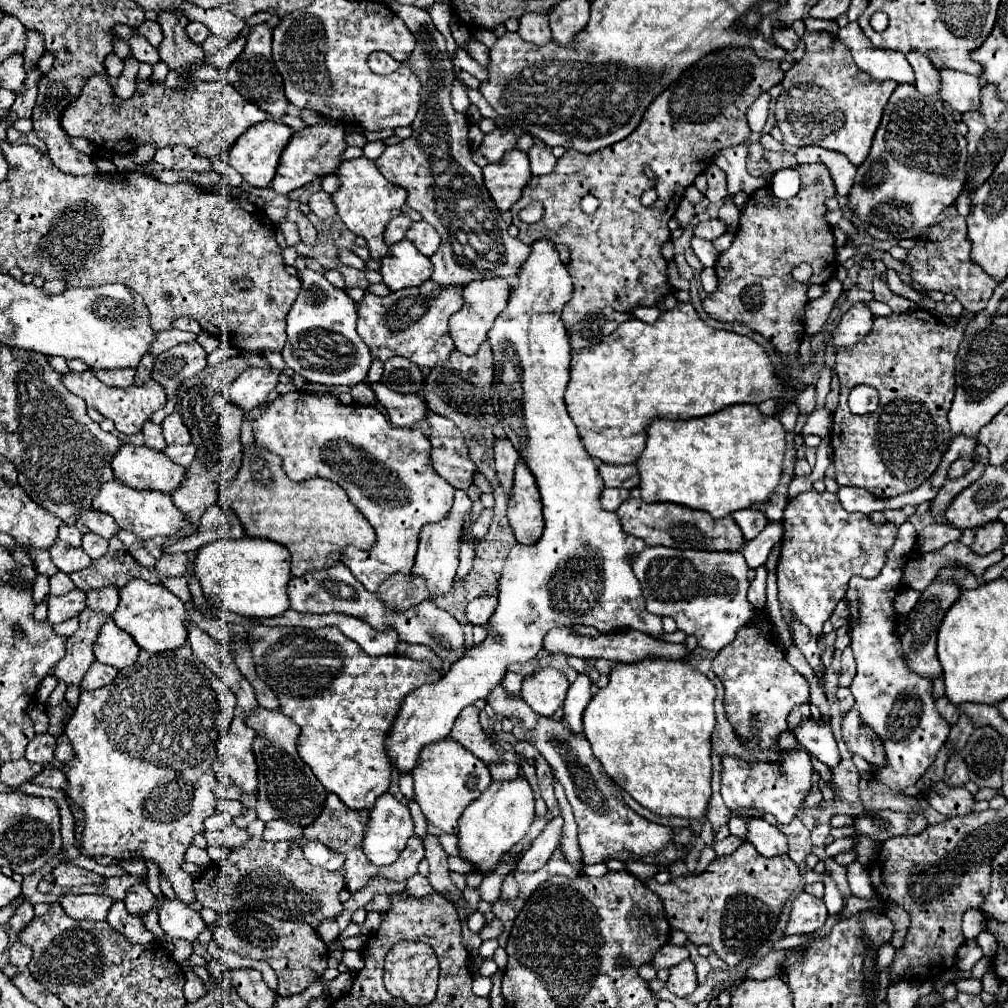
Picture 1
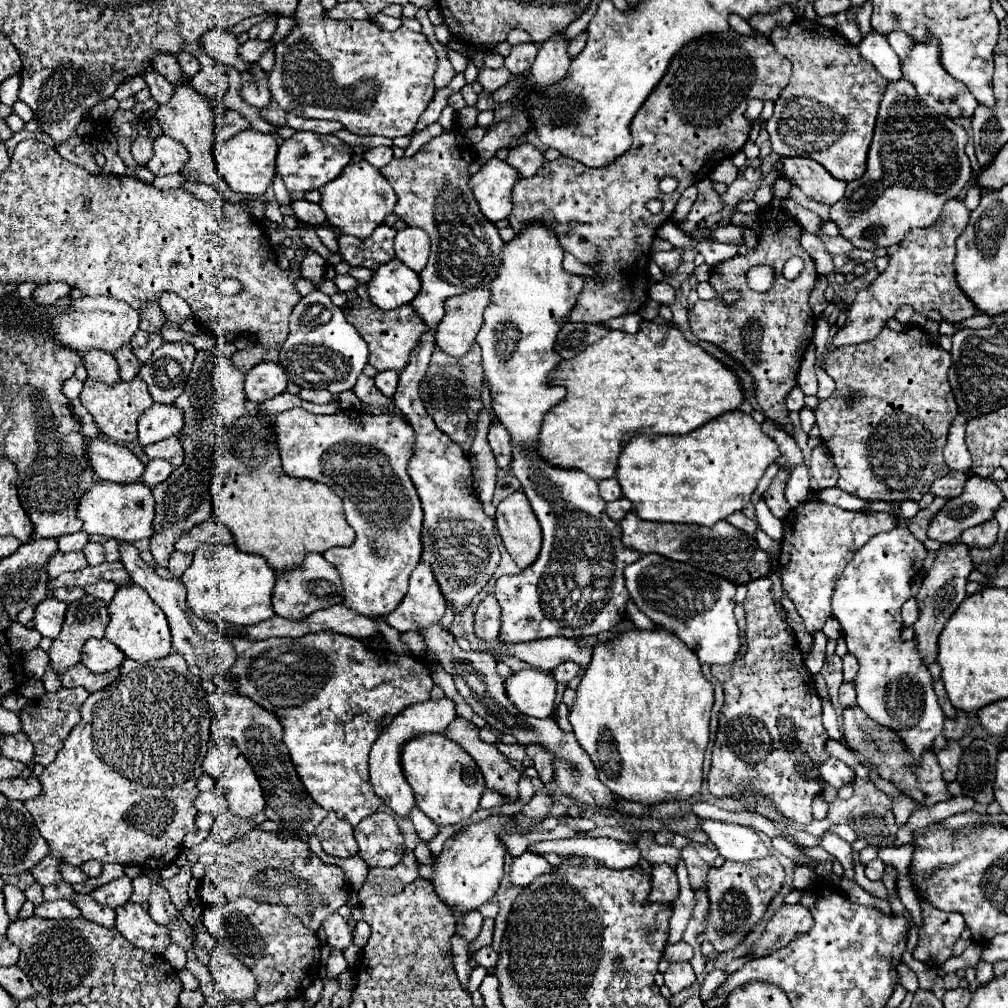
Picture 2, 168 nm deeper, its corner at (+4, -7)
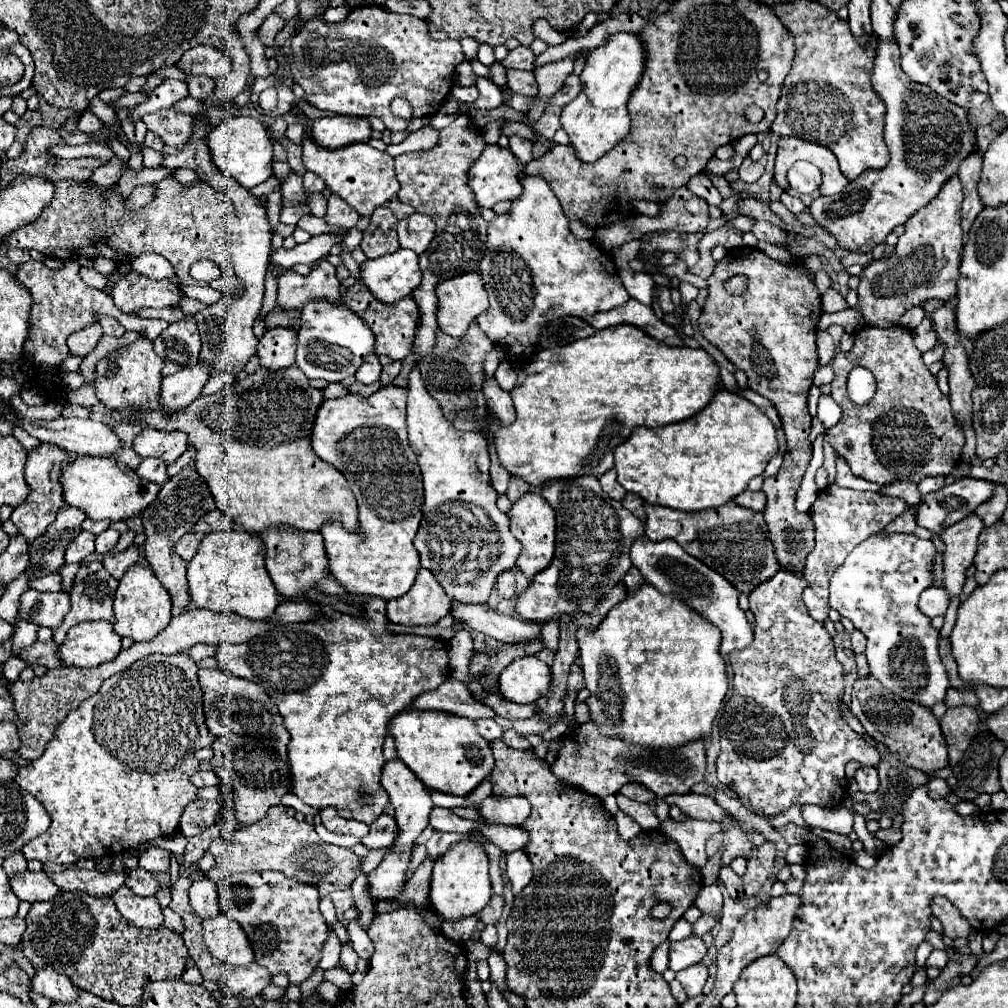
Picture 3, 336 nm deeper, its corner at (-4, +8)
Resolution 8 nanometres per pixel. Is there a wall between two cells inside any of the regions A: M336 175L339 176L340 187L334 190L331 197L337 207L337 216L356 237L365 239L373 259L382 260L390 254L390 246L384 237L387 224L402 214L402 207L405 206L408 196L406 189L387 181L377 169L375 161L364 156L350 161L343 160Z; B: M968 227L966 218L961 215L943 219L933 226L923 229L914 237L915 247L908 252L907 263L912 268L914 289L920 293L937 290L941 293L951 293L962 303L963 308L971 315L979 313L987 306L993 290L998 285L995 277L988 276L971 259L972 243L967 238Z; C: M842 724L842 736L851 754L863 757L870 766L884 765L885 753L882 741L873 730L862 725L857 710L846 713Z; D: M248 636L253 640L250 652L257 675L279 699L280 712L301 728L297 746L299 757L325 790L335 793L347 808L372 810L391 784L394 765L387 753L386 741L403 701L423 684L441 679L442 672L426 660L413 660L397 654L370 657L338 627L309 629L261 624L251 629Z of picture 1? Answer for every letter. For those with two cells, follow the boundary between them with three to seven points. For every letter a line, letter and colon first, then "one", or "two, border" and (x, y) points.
A: one
B: one
C: one
D: one

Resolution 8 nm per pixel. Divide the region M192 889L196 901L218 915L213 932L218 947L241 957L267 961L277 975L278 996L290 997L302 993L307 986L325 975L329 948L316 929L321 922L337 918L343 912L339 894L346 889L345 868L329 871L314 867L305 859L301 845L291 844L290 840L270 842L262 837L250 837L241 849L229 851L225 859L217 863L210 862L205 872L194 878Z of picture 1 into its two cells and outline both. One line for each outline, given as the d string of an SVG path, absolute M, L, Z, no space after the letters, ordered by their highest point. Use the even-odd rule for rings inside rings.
M250 837L245 845L241 846L241 849L237 849L235 851L229 851L229 853L225 854L225 859L221 859L221 861L217 861L217 863L208 864L205 872L198 877L194 878L194 882L192 883L192 889L194 891L196 901L202 904L202 907L212 909L217 913L218 917L229 913L230 911L236 910L256 910L256 912L265 912L270 913L274 919L284 920L284 921L305 921L310 927L313 929L318 929L321 922L326 919L334 919L339 917L343 912L343 905L339 899L339 894L342 889L346 889L346 876L345 876L345 868L338 869L337 871L329 871L327 869L323 869L320 867L314 867L305 859L304 852L301 849L301 845L291 844L290 840L270 842L266 841L262 837Z
M236 910L218 917L213 933L222 951L267 961L277 975L277 993L280 997L302 993L311 983L321 980L328 966L327 944L321 940L317 930L305 921L284 921L274 919L270 913Z

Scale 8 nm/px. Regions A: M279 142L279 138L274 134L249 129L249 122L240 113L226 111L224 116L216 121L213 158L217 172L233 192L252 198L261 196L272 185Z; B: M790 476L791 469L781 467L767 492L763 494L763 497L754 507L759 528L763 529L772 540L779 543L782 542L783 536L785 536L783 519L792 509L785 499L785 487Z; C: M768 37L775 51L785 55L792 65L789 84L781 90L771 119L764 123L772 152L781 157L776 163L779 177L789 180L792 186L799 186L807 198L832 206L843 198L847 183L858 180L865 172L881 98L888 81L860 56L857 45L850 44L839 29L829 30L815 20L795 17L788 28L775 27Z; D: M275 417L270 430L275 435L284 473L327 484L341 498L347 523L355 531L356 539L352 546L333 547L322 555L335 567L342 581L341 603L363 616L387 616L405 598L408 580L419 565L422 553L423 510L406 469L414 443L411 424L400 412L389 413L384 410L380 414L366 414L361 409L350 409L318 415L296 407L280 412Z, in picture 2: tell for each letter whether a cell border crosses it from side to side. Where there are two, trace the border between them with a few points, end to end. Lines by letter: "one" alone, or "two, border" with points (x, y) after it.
A: two, border (248, 129), (243, 129), (220, 142), (214, 143)
B: two, border (763, 497), (768, 509), (775, 516), (782, 519)
C: two, border (781, 157), (810, 157), (818, 161), (837, 179), (842, 179), (846, 183)
D: one

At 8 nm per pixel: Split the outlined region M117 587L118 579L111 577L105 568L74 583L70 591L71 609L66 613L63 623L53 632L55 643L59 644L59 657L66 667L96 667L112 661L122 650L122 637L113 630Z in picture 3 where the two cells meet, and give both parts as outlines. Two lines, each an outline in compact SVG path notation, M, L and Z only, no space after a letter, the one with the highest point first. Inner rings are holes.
M105 568L74 583L70 591L71 609L66 613L63 623L53 632L55 643L62 645L69 629L79 623L103 620L114 624L114 595L117 587L118 579L111 577Z
M99 621L79 623L67 632L66 641L59 645L59 657L66 667L96 667L107 661L112 661L122 650L122 637L113 630L113 624Z

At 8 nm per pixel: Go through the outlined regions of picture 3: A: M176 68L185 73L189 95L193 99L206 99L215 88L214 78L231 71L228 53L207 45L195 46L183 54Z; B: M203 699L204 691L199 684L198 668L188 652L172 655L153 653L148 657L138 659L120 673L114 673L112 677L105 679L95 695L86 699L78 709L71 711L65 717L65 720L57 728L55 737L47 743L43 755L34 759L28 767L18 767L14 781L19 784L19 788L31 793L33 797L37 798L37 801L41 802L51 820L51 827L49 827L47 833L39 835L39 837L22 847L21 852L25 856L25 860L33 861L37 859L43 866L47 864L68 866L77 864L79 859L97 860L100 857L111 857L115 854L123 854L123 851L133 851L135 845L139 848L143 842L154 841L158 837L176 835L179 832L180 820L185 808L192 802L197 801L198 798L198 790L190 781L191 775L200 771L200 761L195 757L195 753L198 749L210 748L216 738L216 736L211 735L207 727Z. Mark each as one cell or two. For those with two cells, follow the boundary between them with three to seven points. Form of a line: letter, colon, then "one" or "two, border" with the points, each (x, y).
A: two, border (185, 73), (194, 72), (213, 78)
B: one

